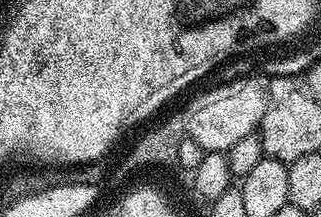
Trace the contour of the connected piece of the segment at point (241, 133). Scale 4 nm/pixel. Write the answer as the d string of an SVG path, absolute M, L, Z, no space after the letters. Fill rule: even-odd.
M237 75L236 84L222 87L219 92L212 92L212 95L199 100L191 111L188 139L198 142L198 146L202 146L205 152L226 154L234 142L242 142L242 138L253 135L270 107L269 81L263 75L260 76Z

